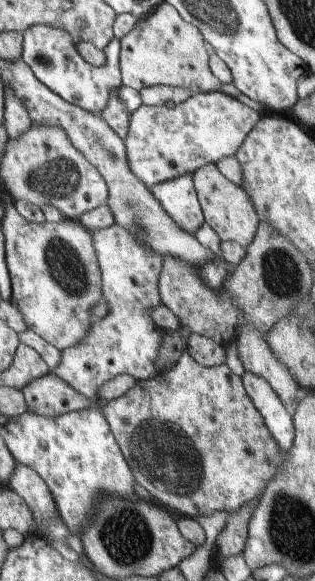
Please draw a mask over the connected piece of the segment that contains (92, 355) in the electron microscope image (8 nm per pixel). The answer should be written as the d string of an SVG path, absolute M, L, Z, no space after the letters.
M115 224L93 230L90 235L100 271L102 300L110 311L103 319L94 318L82 342L63 350L59 363L48 369L48 373L82 396L85 403L96 400L98 391L114 377L125 374L144 382L160 373L154 359L165 332L148 317L149 309L161 304L157 280L163 259L140 246L129 232Z

